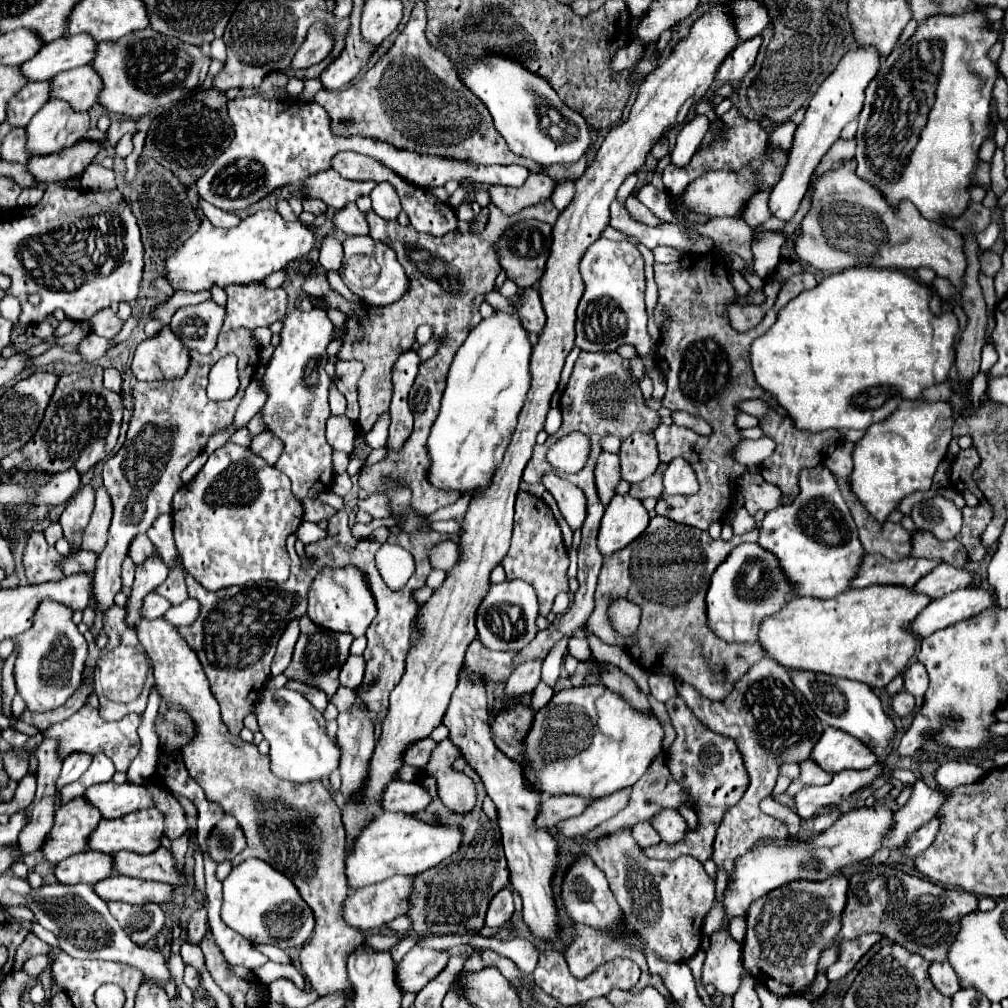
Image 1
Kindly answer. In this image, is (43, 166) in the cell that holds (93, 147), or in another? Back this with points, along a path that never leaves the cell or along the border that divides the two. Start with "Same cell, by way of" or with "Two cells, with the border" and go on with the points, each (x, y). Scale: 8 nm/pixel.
Same cell, by way of (68, 160)

